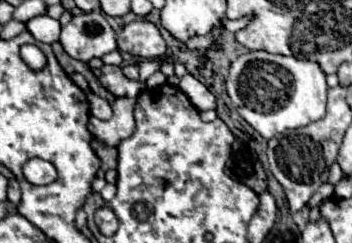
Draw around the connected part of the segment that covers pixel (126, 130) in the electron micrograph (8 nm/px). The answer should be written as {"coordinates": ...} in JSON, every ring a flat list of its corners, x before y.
{"coordinates":[[116,98,112,106,114,116,110,120,98,120,90,116,90,134,110,148,116,148,122,140,130,138,130,134,134,134,134,102,134,98]]}

